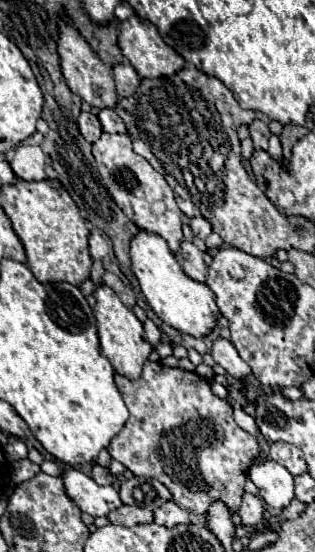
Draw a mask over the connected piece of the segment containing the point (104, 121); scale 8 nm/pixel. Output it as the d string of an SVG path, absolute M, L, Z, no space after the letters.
M103 108L103 110L99 112L99 122L101 122L103 130L105 130L105 132L109 132L109 134L113 134L113 132L125 134L125 132L127 132L127 130L125 130L123 120L121 120L121 118L111 110L111 108Z

